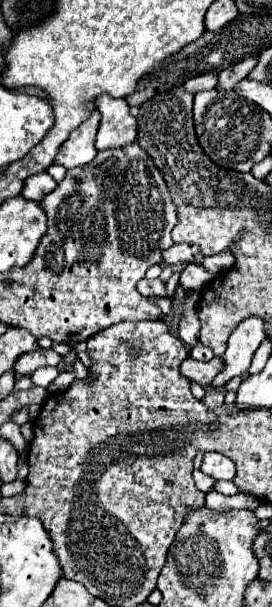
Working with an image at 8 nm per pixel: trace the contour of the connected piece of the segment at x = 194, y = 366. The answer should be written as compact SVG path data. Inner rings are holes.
M217 356L209 362L197 362L193 358L187 358L179 370L181 370L181 376L189 378L191 382L207 386L217 376L217 370L221 370L221 360Z

